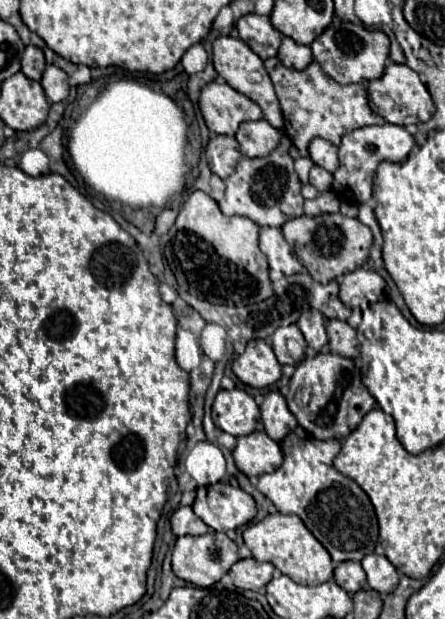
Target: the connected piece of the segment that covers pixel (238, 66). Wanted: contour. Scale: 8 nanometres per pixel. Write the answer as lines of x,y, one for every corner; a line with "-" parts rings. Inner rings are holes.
220,36
214,40
212,44
212,62
216,72
238,92
242,92
244,96
248,96
250,100
254,100
262,112
264,118
274,126
274,128
282,128
282,112
278,106
278,98
272,86
272,80
262,64
262,58
250,50
248,44
244,44
240,38
232,38
232,36

